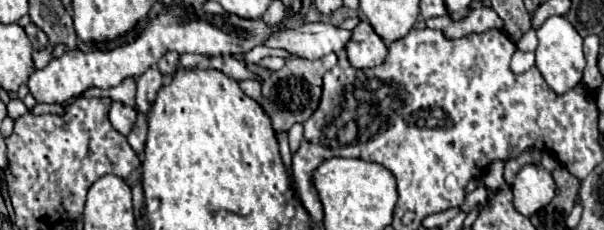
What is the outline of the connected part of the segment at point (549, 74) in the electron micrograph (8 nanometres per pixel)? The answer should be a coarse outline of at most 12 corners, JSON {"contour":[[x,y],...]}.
{"contour":[[564,16],[538,30],[536,68],[554,94],[582,82],[582,36]]}

